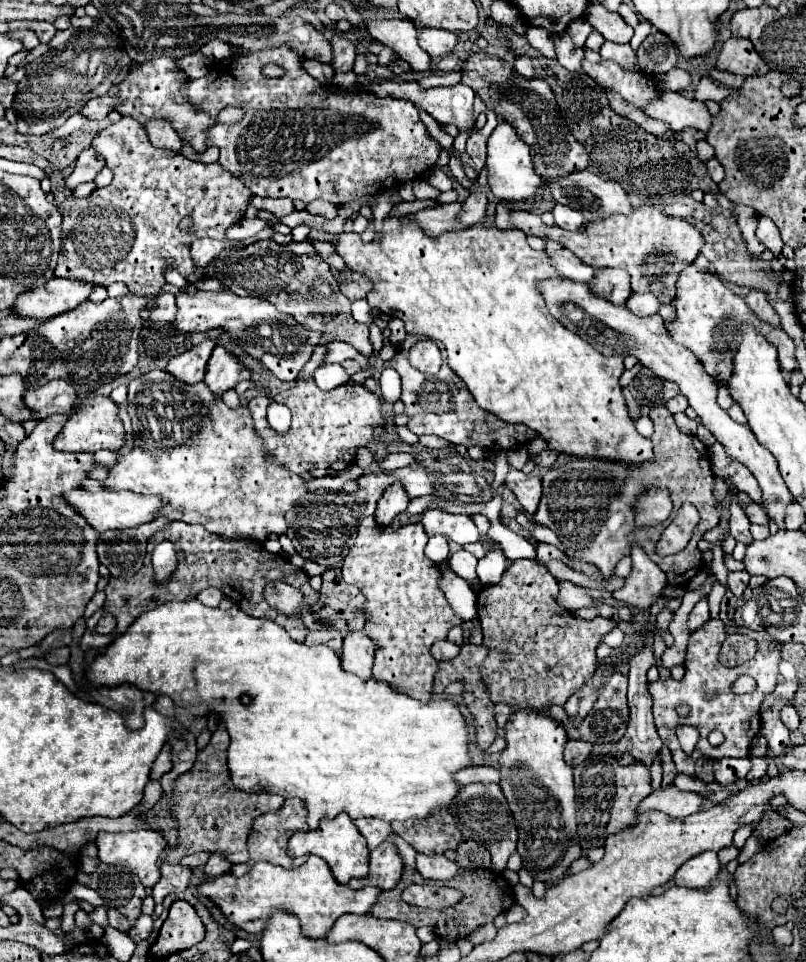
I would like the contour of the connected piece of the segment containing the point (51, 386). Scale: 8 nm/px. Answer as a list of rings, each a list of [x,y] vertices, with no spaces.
[[[52,379],[34,391],[24,393],[24,403],[36,413],[36,419],[46,419],[52,413],[74,413],[76,391],[64,379]]]

